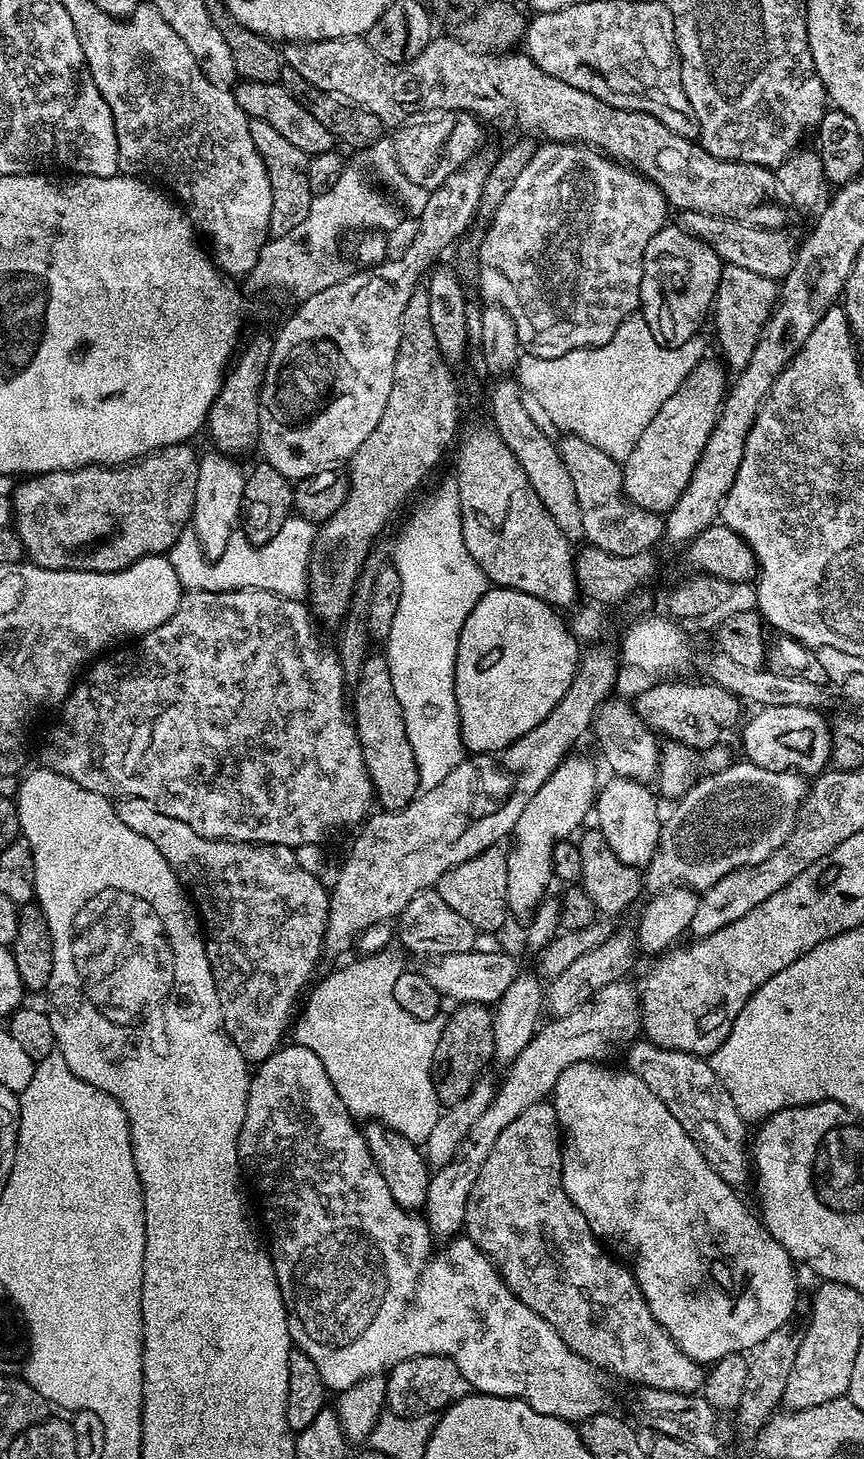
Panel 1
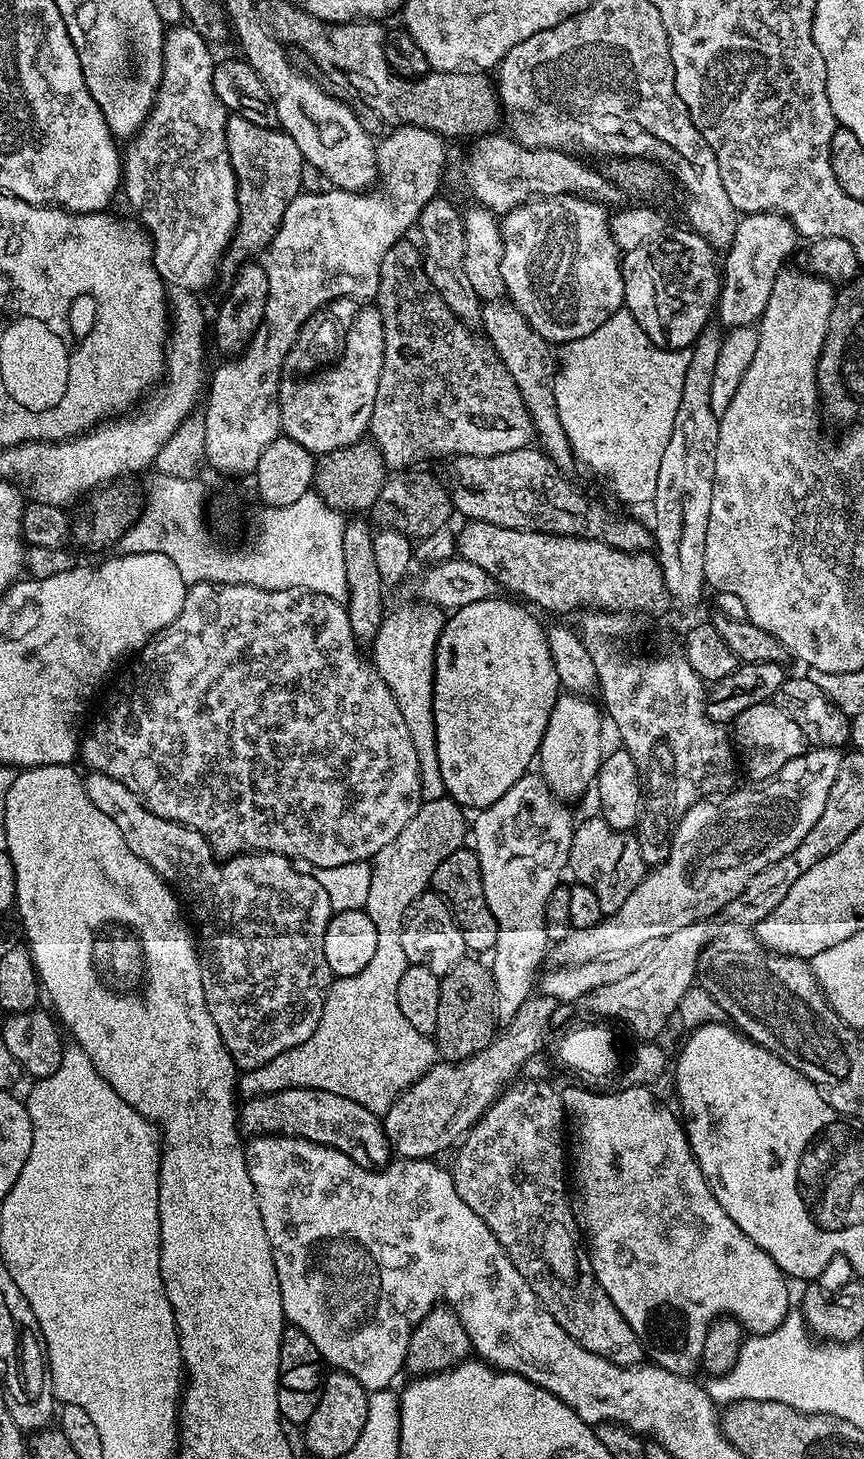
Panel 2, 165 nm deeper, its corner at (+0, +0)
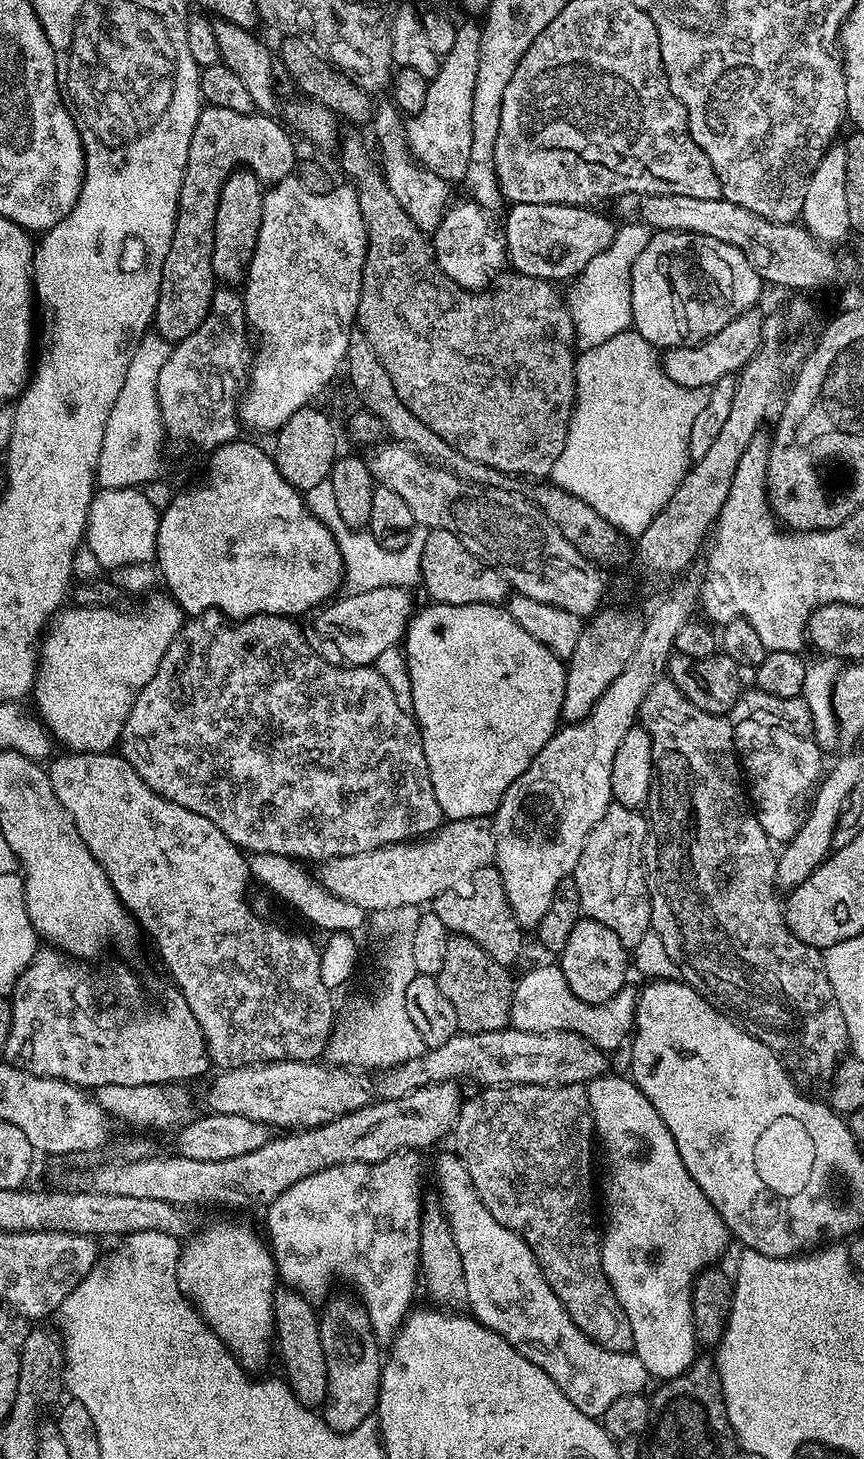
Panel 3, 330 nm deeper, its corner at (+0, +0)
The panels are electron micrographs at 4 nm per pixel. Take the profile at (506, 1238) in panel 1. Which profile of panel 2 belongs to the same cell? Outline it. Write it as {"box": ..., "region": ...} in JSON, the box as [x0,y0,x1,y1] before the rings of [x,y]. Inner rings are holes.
{"box":[450,1079,646,1368],"region":[[[525,1079],[524,1084],[518,1083],[513,1083],[497,1096],[496,1101],[480,1115],[480,1121],[459,1141],[456,1157],[450,1163],[454,1190],[458,1190],[462,1202],[466,1202],[466,1206],[486,1222],[494,1238],[498,1238],[506,1250],[510,1262],[514,1262],[518,1274],[530,1282],[530,1290],[534,1290],[554,1322],[558,1322],[574,1342],[623,1368],[639,1365],[646,1356],[645,1341],[634,1334],[630,1322],[622,1318],[618,1306],[614,1306],[606,1290],[602,1290],[587,1247],[582,1243],[580,1225],[570,1203],[566,1164],[564,1168],[566,1113],[563,1095],[555,1092],[547,1079]]]}

